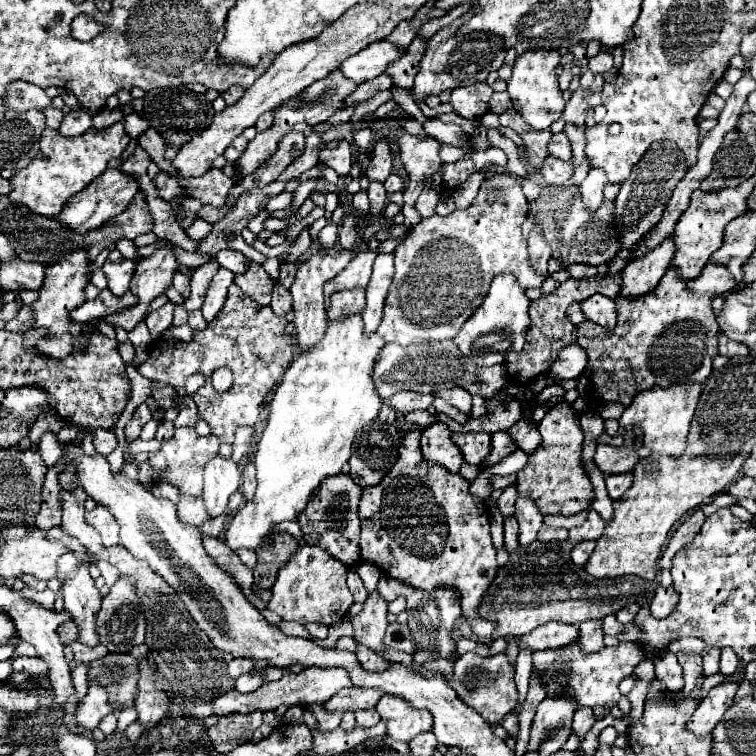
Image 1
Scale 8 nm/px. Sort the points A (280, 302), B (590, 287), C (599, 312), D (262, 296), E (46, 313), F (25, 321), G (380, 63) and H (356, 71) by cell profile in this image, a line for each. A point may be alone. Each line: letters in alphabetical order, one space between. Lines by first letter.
A
B
C
D
E
F
G H

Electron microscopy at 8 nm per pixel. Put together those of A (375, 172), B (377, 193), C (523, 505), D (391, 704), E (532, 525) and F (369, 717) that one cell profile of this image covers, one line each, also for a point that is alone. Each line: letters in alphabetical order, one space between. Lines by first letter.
A
B
C E
D
F

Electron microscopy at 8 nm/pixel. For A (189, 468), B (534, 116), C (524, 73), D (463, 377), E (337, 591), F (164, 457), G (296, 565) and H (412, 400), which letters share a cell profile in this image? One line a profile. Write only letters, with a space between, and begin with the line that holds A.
A F
B C
D
E G
H

